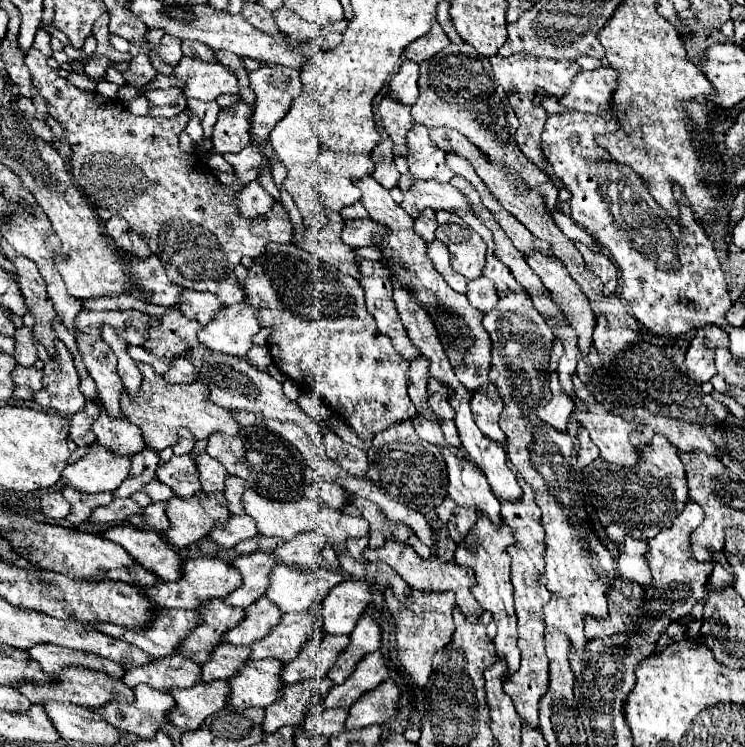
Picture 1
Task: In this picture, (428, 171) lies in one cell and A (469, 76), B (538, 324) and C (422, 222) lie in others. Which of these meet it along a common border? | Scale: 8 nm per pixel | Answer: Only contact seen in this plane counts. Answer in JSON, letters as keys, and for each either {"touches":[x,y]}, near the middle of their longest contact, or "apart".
{"A":{"touches":[422,124]},"B":{"touches":[432,180]},"C":"apart"}

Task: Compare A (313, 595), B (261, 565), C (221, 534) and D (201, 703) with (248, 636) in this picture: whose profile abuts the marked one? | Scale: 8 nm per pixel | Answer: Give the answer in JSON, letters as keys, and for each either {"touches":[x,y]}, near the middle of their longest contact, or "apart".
{"A":{"touches":[273,604]},"B":{"touches":[253,602]},"C":"apart","D":"apart"}

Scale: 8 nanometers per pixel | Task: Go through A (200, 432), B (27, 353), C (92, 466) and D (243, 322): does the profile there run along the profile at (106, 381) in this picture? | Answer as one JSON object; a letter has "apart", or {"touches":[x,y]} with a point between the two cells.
{"A":{"touches":[120,404]},"B":"apart","C":"apart","D":"apart"}

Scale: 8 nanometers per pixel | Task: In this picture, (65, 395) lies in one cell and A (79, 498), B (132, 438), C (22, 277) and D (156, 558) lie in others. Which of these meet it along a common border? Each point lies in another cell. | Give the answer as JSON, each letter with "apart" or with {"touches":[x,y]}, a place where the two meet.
{"A":"apart","B":"apart","C":{"touches":[55,349]},"D":"apart"}

